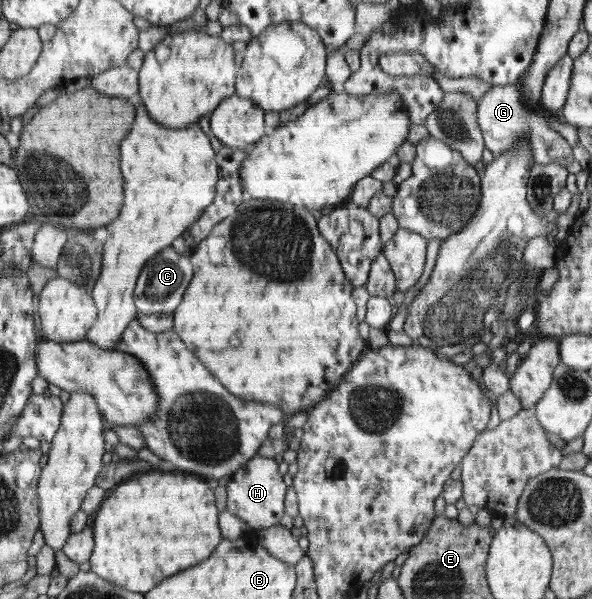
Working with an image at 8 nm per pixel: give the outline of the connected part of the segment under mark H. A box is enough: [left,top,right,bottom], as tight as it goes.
[226,455,287,530]

